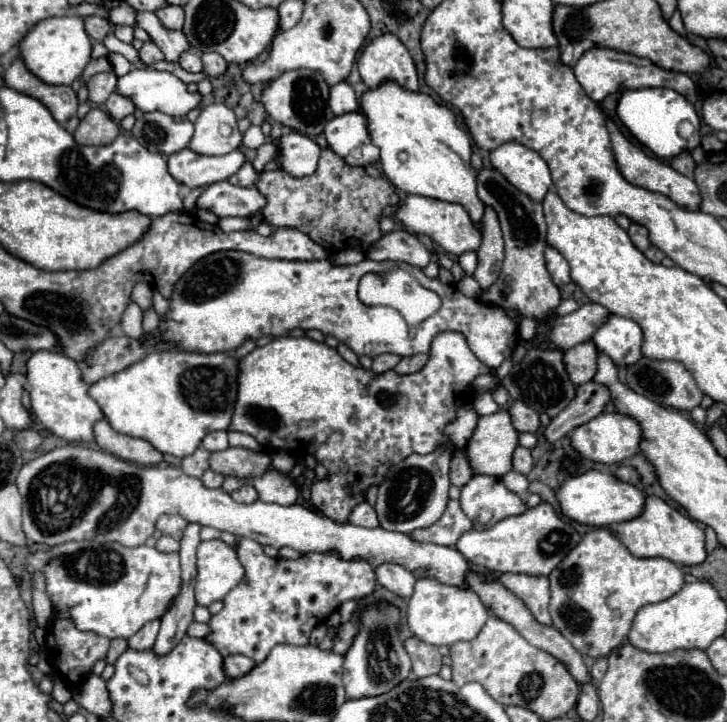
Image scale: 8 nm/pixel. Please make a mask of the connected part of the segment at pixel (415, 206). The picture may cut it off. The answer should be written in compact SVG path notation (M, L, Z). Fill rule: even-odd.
M412 194L406 196L406 200L400 204L400 208L392 216L388 216L380 222L382 234L396 230L394 220L400 220L404 224L404 230L408 230L410 234L430 236L444 252L450 252L450 254L460 256L464 252L476 250L482 242L482 232L476 228L476 224L468 216L468 212L460 204L452 204L452 202L444 202L444 200L426 198L426 196L412 196Z

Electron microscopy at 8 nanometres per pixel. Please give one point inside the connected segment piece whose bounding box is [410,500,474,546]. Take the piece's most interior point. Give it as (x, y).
(454, 522)

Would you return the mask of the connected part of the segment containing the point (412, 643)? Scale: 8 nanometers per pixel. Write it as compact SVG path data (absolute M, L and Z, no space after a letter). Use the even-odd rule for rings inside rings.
M408 638L404 644L406 644L406 652L412 658L412 670L414 670L414 674L418 678L432 676L432 674L440 672L442 656L440 656L436 646L426 644L426 642L418 640L418 638Z

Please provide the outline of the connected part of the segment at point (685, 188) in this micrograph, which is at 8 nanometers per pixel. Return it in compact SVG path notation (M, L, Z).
M606 122L606 124L608 124L608 130L610 130L616 164L618 164L618 168L620 168L622 176L624 176L630 184L640 186L640 188L646 188L646 190L650 190L650 192L666 194L674 204L678 204L678 206L682 206L682 208L686 208L686 210L700 210L702 194L700 194L700 190L698 190L698 186L694 184L692 178L686 178L686 176L674 172L666 162L660 162L658 158L646 156L646 152L642 152L642 150L640 150L638 146L634 146L632 142L628 142L612 122Z

